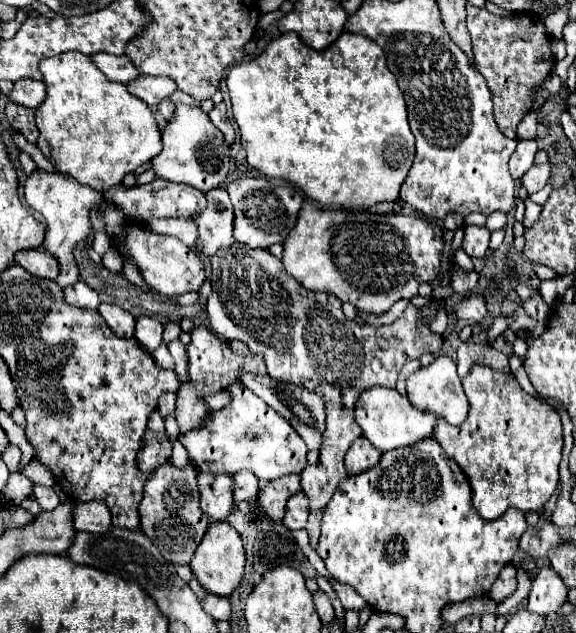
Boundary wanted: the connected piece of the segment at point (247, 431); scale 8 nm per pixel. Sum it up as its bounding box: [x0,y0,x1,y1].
[180,382,308,478]

